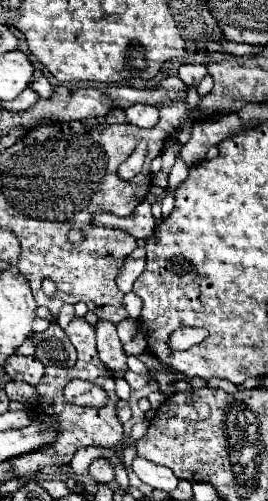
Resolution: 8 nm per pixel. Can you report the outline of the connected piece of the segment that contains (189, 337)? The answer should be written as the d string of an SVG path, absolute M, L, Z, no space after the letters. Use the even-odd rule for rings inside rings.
M182 327L171 335L169 345L172 350L187 350L207 336L208 332L204 328Z

